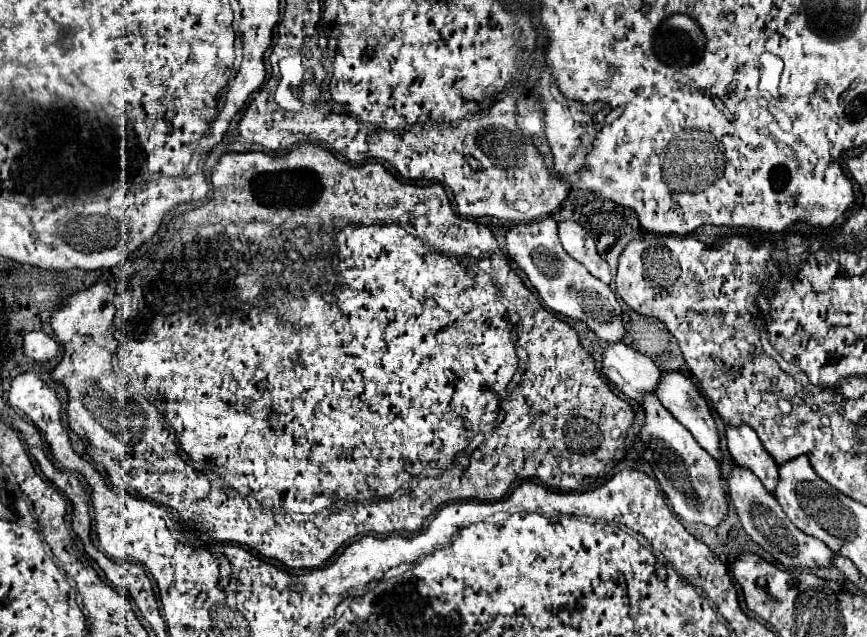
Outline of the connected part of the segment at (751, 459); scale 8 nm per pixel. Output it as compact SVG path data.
M725 425L725 435L733 461L749 467L767 491L773 491L777 485L777 463L765 453L757 433L749 425Z

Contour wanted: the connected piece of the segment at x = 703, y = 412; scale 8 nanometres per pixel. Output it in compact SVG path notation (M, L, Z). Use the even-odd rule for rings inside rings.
M661 371L661 381L657 383L655 389L657 399L663 403L663 407L681 423L685 425L685 429L689 429L689 433L695 437L695 441L715 459L721 459L721 451L719 451L719 435L715 429L715 421L713 415L707 407L707 401L703 399L703 395L697 391L697 387L691 383L691 379L687 379L685 375L681 375L679 371Z

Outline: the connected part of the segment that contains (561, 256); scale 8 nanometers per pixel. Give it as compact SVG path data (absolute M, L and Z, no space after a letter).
M551 217L533 223L511 225L505 235L505 249L507 255L525 271L531 285L537 289L539 297L549 309L587 323L587 327L607 343L623 341L625 329L621 323L621 305L615 293L605 283L591 277L579 261L573 261L565 249L561 249L557 223Z

